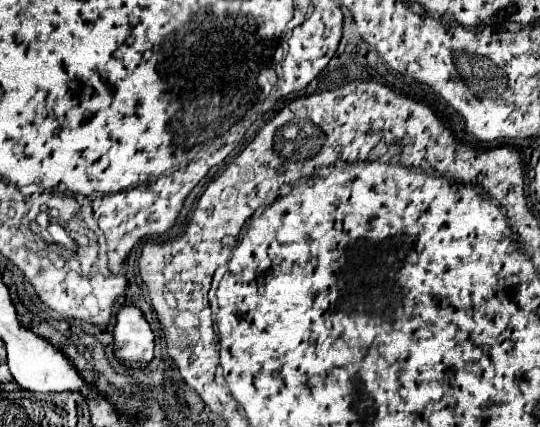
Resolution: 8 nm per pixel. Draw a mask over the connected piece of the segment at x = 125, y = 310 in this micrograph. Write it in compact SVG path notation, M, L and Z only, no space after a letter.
M122 305L118 309L112 337L114 337L116 353L122 353L124 347L136 347L136 353L132 355L132 359L126 361L128 365L146 367L152 361L154 335L142 311L136 305Z

